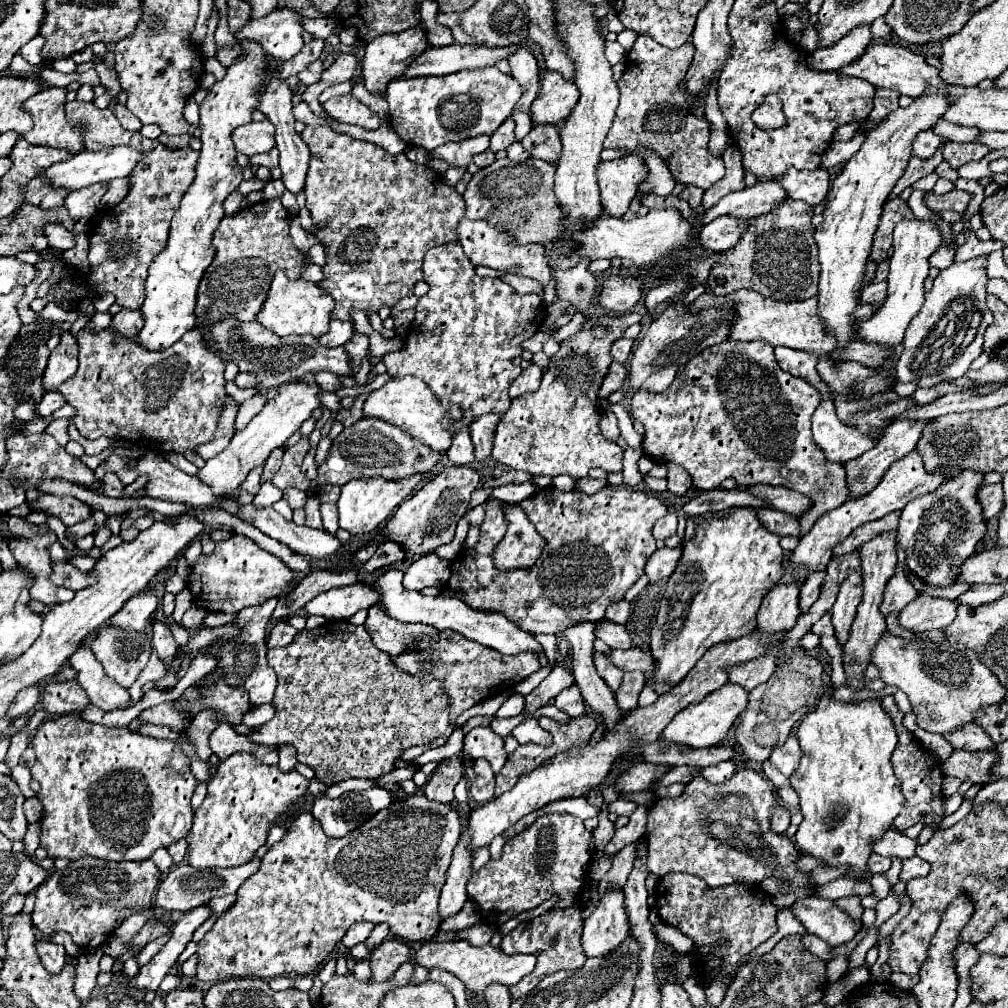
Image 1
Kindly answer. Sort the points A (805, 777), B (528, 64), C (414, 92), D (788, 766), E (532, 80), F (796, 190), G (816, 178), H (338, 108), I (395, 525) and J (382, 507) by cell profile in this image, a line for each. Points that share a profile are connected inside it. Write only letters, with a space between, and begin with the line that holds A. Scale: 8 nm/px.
A
B E
C
D
F G
H
I
J

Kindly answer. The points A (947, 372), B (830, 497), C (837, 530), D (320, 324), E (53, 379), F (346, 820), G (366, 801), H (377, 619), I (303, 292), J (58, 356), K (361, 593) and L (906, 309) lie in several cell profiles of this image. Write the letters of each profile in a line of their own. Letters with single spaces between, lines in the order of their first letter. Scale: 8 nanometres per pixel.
A
B
C
D I
E J
F G
H
K
L

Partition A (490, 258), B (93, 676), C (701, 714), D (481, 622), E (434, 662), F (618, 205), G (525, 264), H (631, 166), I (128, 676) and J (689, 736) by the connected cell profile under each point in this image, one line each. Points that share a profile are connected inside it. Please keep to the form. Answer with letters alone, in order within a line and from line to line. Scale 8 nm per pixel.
A G
B
C J
D
E
F H
I

